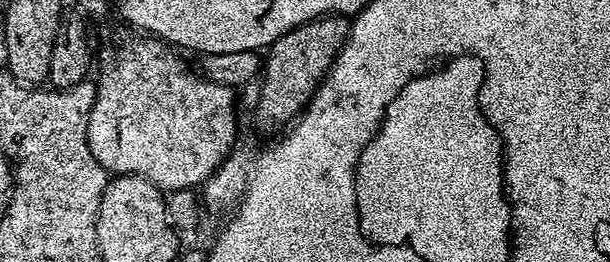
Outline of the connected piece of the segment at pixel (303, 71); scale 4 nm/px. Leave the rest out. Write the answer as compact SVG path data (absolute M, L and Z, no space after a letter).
M318 16L314 20L304 22L288 34L276 38L270 47L264 52L264 71L260 77L262 89L258 92L258 124L262 128L274 128L277 124L286 126L295 118L301 116L302 109L310 103L314 97L314 91L322 83L323 76L330 71L330 66L334 62L342 43L348 38L350 33L350 20L344 16Z

